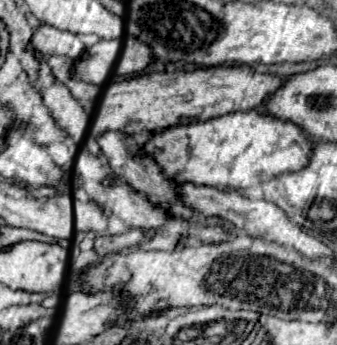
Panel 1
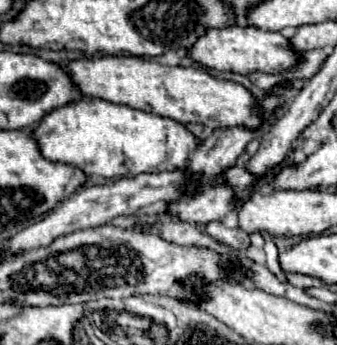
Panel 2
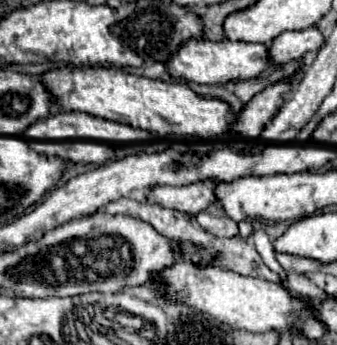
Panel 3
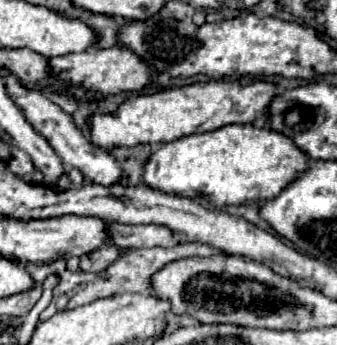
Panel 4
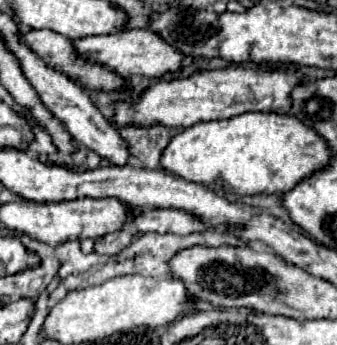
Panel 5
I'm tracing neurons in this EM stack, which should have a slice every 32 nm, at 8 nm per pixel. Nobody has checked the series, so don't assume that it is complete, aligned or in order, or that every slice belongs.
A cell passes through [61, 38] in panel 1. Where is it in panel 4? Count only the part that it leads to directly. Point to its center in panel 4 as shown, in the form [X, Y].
[27, 66]

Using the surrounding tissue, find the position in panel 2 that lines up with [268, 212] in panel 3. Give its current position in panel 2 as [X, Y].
[278, 227]

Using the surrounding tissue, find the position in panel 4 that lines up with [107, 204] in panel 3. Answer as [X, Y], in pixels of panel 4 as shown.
[208, 246]

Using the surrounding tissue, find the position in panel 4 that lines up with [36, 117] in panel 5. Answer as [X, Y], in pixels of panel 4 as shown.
[19, 137]

